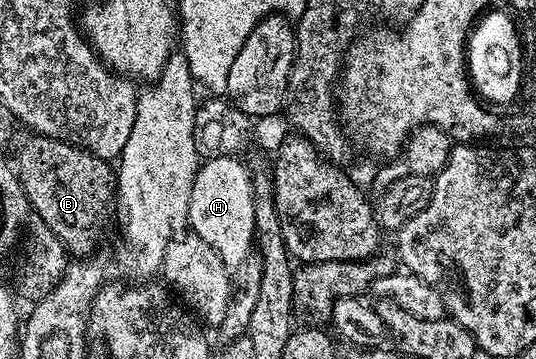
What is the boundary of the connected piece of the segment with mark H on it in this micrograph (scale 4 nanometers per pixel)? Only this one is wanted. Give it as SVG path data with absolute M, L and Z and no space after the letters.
M236 156L205 160L198 167L195 182L191 186L188 227L218 252L229 270L236 270L255 248L253 177L250 169L245 169L243 161Z

